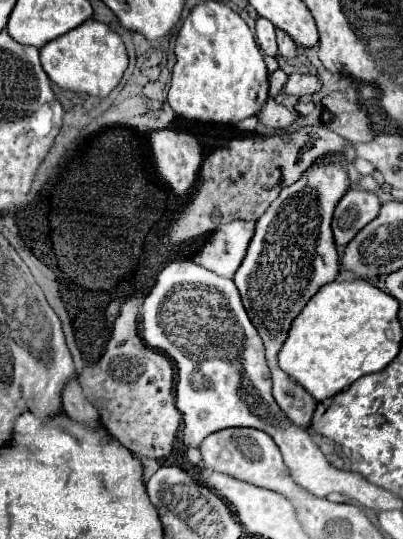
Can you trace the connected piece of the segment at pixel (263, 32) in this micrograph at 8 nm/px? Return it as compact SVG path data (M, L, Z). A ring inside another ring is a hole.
M259 18L257 26L255 26L255 36L257 36L257 44L261 48L263 54L267 56L277 56L277 42L275 42L275 26L265 20Z

